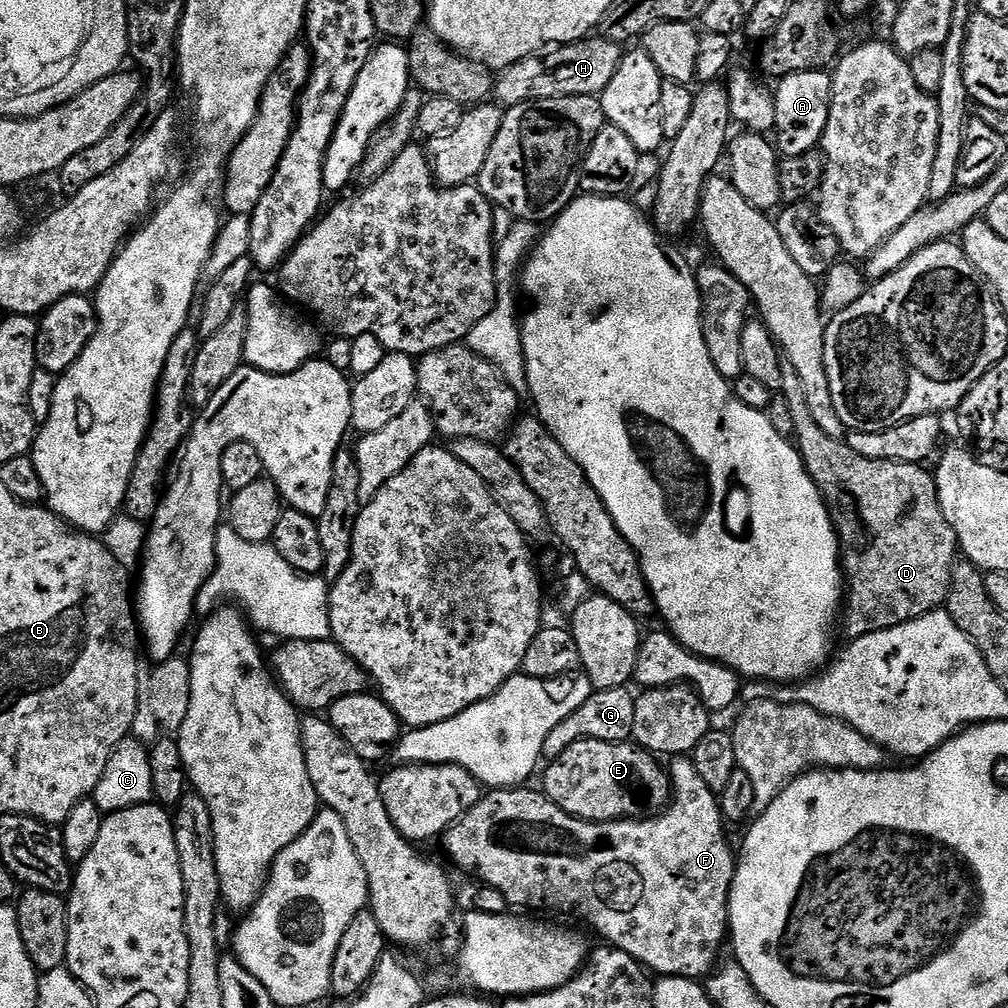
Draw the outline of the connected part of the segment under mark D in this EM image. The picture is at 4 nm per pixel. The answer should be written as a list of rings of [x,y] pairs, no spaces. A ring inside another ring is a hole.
[[[782,359],[782,395],[789,403],[791,417],[794,418],[794,443],[800,450],[800,456],[804,460],[806,470],[810,478],[818,486],[818,490],[824,496],[824,502],[828,506],[828,512],[832,515],[832,522],[836,525],[836,535],[840,537],[840,559],[842,561],[842,571],[846,577],[846,599],[842,605],[842,624],[844,620],[844,632],[848,638],[874,634],[878,630],[890,630],[894,626],[902,626],[914,618],[922,618],[926,614],[937,611],[947,601],[948,591],[952,585],[952,572],[958,563],[958,545],[954,526],[946,522],[946,514],[942,514],[942,506],[938,502],[938,490],[936,489],[936,477],[931,471],[927,472],[924,464],[907,464],[906,462],[894,462],[893,460],[875,460],[874,458],[862,458],[844,440],[835,440],[814,422],[814,417],[810,414],[810,406],[806,406],[806,393],[802,391],[802,382],[798,378],[794,366],[790,366],[788,360]]]

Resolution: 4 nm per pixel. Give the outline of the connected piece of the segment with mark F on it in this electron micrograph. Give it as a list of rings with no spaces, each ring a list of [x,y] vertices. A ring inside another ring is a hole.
[[[673,759],[670,764],[670,779],[674,789],[674,799],[663,812],[649,815],[647,818],[611,820],[610,822],[580,820],[576,816],[566,814],[566,810],[562,810],[555,802],[549,800],[543,791],[531,792],[531,787],[528,786],[498,788],[481,795],[479,802],[444,833],[442,843],[444,843],[445,850],[448,851],[449,858],[458,867],[473,872],[480,879],[481,885],[494,890],[502,890],[502,894],[506,894],[506,902],[513,909],[545,908],[548,912],[569,912],[570,915],[585,920],[604,939],[601,941],[630,954],[639,964],[643,964],[645,969],[660,976],[685,976],[687,980],[699,981],[701,978],[707,977],[717,967],[718,961],[721,959],[721,957],[719,958],[720,951],[726,948],[726,941],[730,936],[728,895],[732,889],[732,879],[736,873],[738,856],[734,848],[732,852],[731,846],[728,845],[728,836],[724,833],[726,821],[720,812],[720,801],[717,793],[712,792],[710,786],[706,786],[706,782],[702,780],[702,774],[698,774],[692,759]]]

